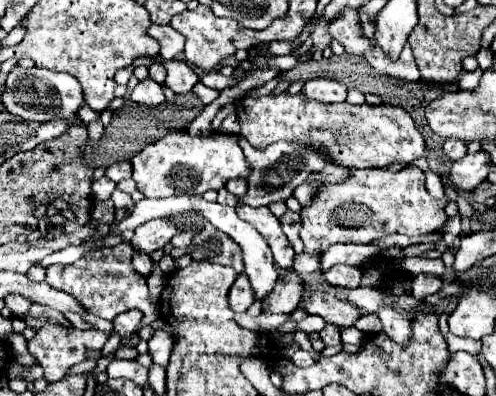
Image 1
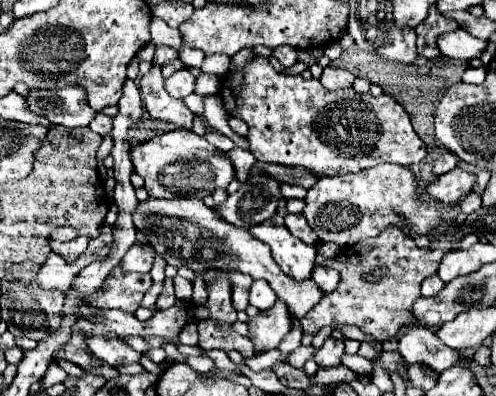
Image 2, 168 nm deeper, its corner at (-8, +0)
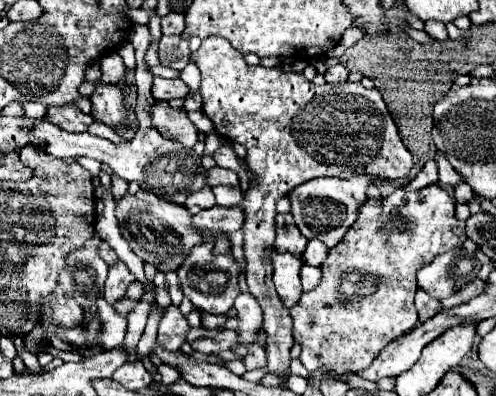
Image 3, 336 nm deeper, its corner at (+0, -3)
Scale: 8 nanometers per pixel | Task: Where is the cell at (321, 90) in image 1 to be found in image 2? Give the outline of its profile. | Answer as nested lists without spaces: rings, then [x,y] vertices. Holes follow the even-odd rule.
[[[328,66],[328,68],[324,68],[324,72],[320,76],[320,82],[328,90],[350,88],[352,82],[354,82],[354,74],[344,70],[344,68],[338,68],[338,66]]]

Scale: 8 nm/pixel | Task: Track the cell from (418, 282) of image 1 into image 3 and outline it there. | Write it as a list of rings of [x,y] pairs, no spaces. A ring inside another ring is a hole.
[[[418,291],[416,293],[416,309],[418,309],[420,321],[428,321],[432,315],[436,315],[440,311],[440,301],[432,299],[426,291]]]

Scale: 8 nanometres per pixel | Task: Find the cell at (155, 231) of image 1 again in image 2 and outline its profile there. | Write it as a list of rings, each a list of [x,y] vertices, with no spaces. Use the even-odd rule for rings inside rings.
[[[134,244],[122,258],[120,268],[122,272],[150,272],[154,260],[154,252],[148,246]]]

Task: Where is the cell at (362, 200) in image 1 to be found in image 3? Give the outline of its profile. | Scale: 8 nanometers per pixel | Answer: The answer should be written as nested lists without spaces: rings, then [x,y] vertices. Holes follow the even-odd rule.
[[[354,175],[350,179],[336,179],[336,177],[322,177],[304,183],[288,193],[292,199],[292,215],[306,239],[320,239],[326,247],[334,247],[340,243],[348,227],[358,219],[358,209],[366,203],[366,191],[370,185],[380,185],[380,179],[374,175]]]

